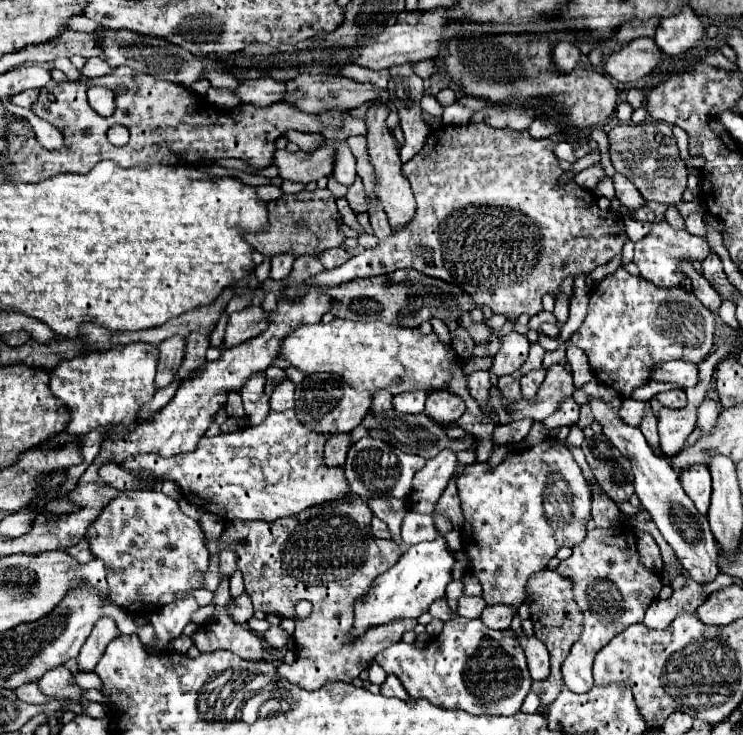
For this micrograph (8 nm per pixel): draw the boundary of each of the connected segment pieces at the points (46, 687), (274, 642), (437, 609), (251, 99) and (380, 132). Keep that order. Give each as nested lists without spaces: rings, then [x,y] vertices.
[[[58,667],[58,669],[52,669],[50,673],[46,673],[38,681],[38,687],[44,695],[54,697],[54,699],[70,699],[70,701],[76,701],[76,703],[86,701],[82,697],[82,689],[74,681],[74,675],[66,667]]]
[[[278,625],[278,627],[270,627],[270,629],[264,633],[264,639],[266,639],[266,643],[268,643],[270,647],[282,649],[282,647],[286,645],[286,641],[290,639],[290,635]]]
[[[438,599],[432,607],[430,607],[430,615],[440,619],[440,621],[450,621],[450,617],[456,617],[456,611],[452,611],[446,603],[446,599]]]
[[[260,77],[254,81],[244,81],[236,91],[234,91],[242,103],[252,103],[252,105],[272,105],[284,99],[286,95],[286,83],[284,81],[274,81],[270,77]]]
[[[374,101],[372,107],[368,109],[368,115],[366,115],[368,159],[370,159],[370,163],[374,167],[374,173],[376,173],[374,191],[376,191],[376,197],[382,201],[382,207],[384,207],[384,211],[388,215],[388,221],[390,221],[390,227],[392,229],[404,229],[416,213],[416,201],[414,201],[408,179],[402,175],[402,161],[398,157],[398,143],[396,143],[394,135],[390,135],[388,127],[384,123],[388,113],[390,113],[390,107],[386,103],[380,103],[380,101]]]

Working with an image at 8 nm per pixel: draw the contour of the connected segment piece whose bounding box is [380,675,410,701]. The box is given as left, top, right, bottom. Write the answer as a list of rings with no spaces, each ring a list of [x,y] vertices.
[[[388,675],[386,677],[386,681],[380,685],[380,693],[384,697],[396,697],[396,699],[404,699],[404,701],[410,699],[408,693],[406,693],[406,689],[402,687],[402,683],[394,675]]]

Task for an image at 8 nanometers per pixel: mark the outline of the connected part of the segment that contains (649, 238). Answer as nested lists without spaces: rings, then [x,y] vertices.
[[[652,223],[652,231],[636,243],[636,255],[634,255],[634,263],[640,269],[640,275],[648,281],[652,281],[658,287],[678,287],[686,275],[680,271],[678,267],[678,257],[688,259],[690,263],[700,263],[706,255],[710,253],[708,243],[702,237],[690,235],[686,229],[672,229],[670,223]]]

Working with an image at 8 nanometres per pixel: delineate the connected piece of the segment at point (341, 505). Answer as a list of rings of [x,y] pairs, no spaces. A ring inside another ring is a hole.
[[[354,497],[350,501],[330,501],[316,505],[300,515],[278,518],[272,523],[263,520],[233,519],[226,523],[217,540],[206,539],[210,557],[220,554],[221,541],[237,541],[236,565],[244,577],[246,593],[256,611],[280,613],[296,621],[296,661],[278,667],[278,673],[302,689],[320,689],[322,685],[344,681],[352,683],[360,671],[368,669],[376,653],[398,643],[402,633],[416,627],[416,619],[394,621],[368,629],[356,643],[348,643],[350,627],[354,623],[354,603],[360,593],[370,589],[374,577],[390,569],[406,551],[394,545],[392,557],[384,553],[384,543],[378,541],[370,529],[370,507]],[[310,601],[312,613],[306,619],[296,619],[296,603]]]

